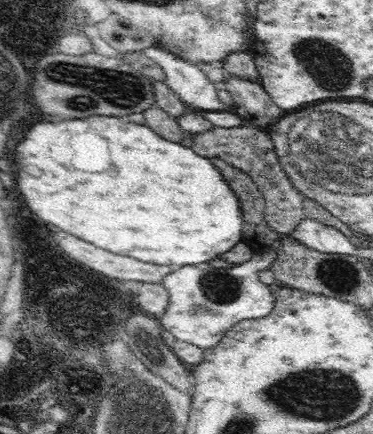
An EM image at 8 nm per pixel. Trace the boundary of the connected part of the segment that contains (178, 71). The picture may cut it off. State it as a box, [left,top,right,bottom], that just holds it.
[143,45,229,111]

